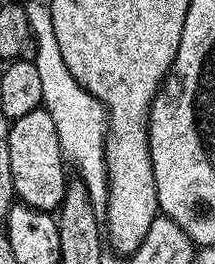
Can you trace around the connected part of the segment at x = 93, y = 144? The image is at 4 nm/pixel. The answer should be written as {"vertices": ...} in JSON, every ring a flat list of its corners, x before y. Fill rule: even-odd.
{"vertices":[[61,77,60,94,45,93,43,109,50,112,58,128,60,147,69,163,76,162,80,169,79,181,90,192,91,202,102,208,108,202,108,169,104,159,104,145,108,139,108,111,104,105,73,78]]}

